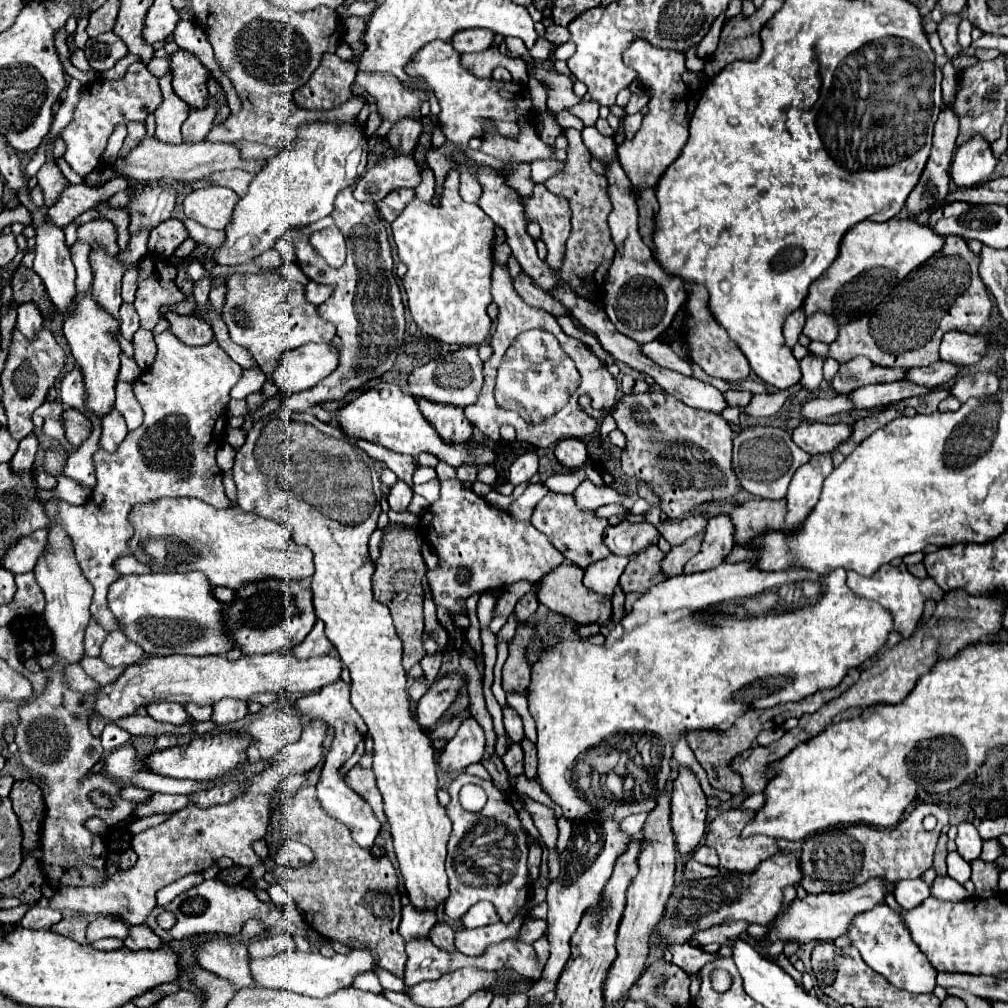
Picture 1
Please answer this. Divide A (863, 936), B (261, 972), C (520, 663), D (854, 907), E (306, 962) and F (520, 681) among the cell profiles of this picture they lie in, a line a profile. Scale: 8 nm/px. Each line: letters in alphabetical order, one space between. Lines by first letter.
A
B E
C F
D

